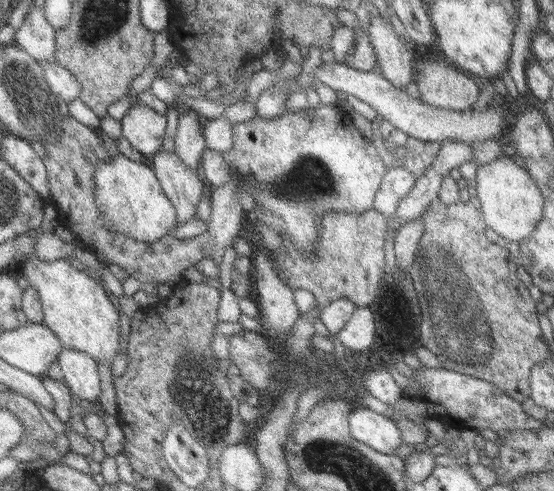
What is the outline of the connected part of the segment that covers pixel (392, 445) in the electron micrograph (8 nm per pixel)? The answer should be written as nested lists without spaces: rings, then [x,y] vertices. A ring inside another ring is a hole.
[[[366,407],[351,409],[347,417],[349,438],[385,455],[393,455],[393,450],[401,445],[397,425],[397,423],[390,421],[390,418],[374,413]]]

